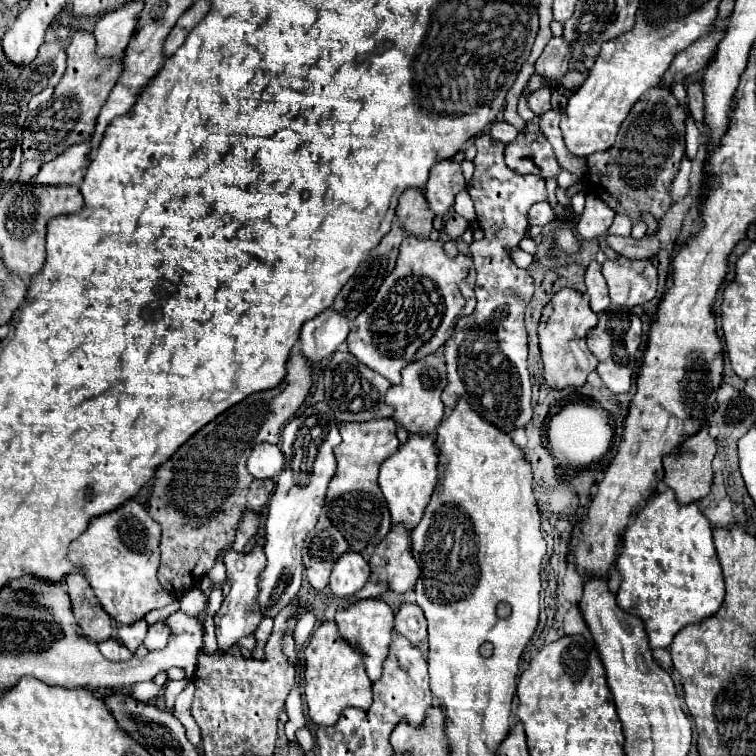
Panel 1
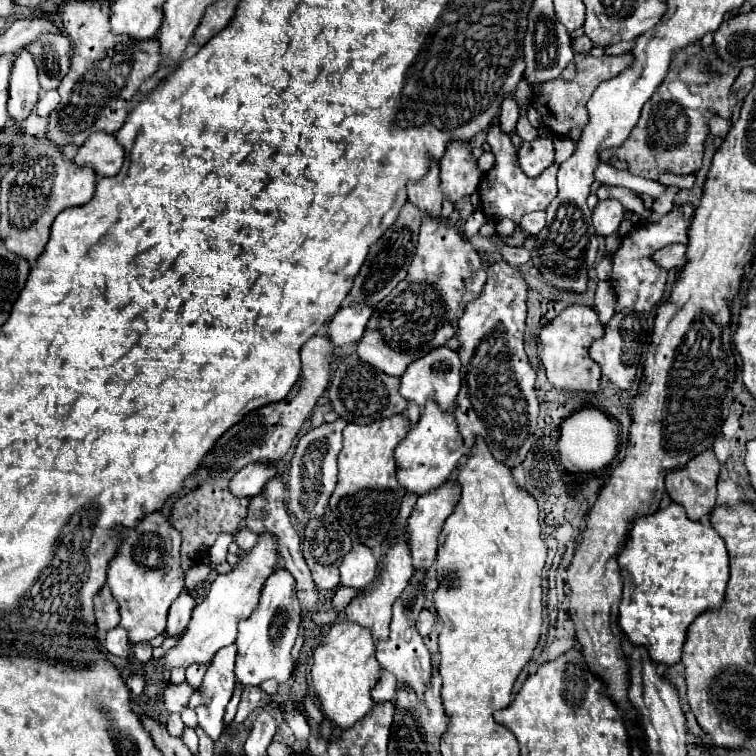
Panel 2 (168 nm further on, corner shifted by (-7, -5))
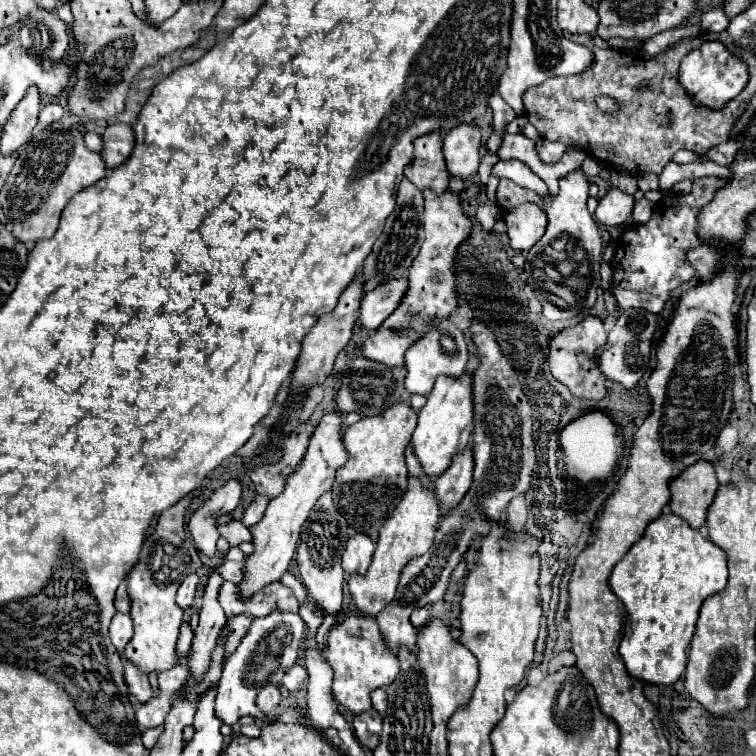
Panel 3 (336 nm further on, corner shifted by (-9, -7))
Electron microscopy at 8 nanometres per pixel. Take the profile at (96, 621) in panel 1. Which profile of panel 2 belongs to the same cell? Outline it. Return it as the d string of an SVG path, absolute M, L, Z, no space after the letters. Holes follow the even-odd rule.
M106 586L102 588L102 592L96 598L96 618L98 618L98 630L100 632L112 630L120 622L118 602L114 600L112 592Z

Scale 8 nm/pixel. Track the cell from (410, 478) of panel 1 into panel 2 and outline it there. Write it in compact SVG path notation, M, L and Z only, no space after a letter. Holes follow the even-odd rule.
M432 398L426 402L426 408L416 426L406 434L406 438L396 446L396 466L398 466L398 480L406 486L408 492L426 494L432 488L442 486L452 470L458 466L462 456L466 454L462 444L462 434L458 432L458 422L450 410L442 410L438 402Z

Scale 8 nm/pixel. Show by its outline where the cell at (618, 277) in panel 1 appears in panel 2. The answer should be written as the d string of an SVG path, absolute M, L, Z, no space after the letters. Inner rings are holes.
M684 202L682 206L672 208L664 218L656 222L642 222L634 230L622 236L622 244L618 252L612 256L612 276L610 284L616 290L616 310L632 308L640 312L650 312L664 294L668 270L660 268L654 262L654 252L668 246L668 244L686 244L688 242L688 222L694 214L694 206L690 202Z

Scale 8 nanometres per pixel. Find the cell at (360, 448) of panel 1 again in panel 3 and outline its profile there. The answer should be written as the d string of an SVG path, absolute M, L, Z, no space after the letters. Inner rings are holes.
M394 404L384 414L362 418L360 422L348 426L344 432L348 462L336 472L336 480L332 486L334 504L354 532L366 534L374 542L380 526L394 510L394 502L398 502L408 488L404 450L416 428L416 420L418 416L410 408L410 404Z

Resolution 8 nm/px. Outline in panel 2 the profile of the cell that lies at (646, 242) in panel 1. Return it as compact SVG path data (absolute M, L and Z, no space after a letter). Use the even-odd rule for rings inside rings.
M674 244L674 246L664 246L654 254L654 260L662 268L682 268L686 264L686 246L684 244Z

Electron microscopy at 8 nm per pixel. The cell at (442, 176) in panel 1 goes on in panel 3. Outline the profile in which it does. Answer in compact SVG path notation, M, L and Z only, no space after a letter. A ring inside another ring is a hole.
M460 124L444 136L444 158L450 176L472 178L480 164L480 130L476 126Z

